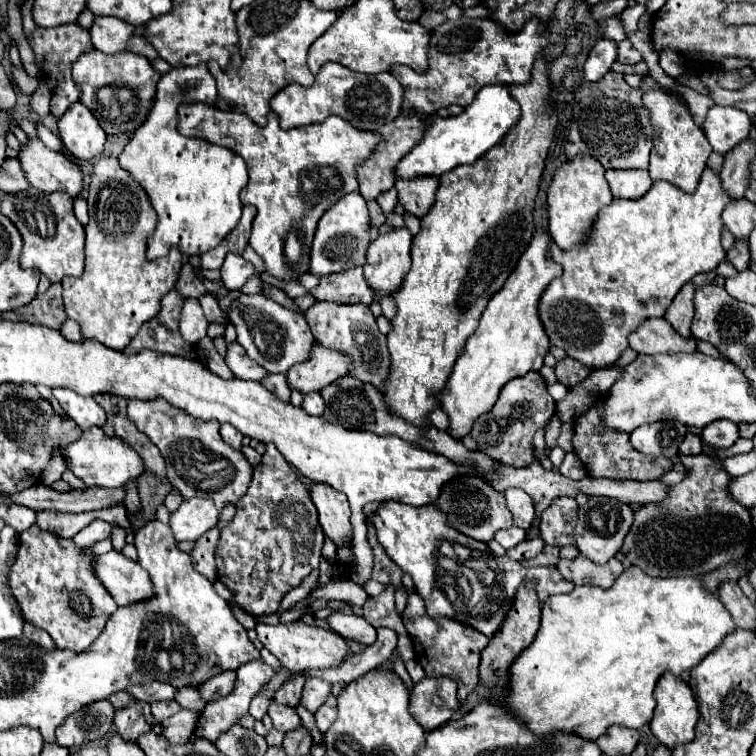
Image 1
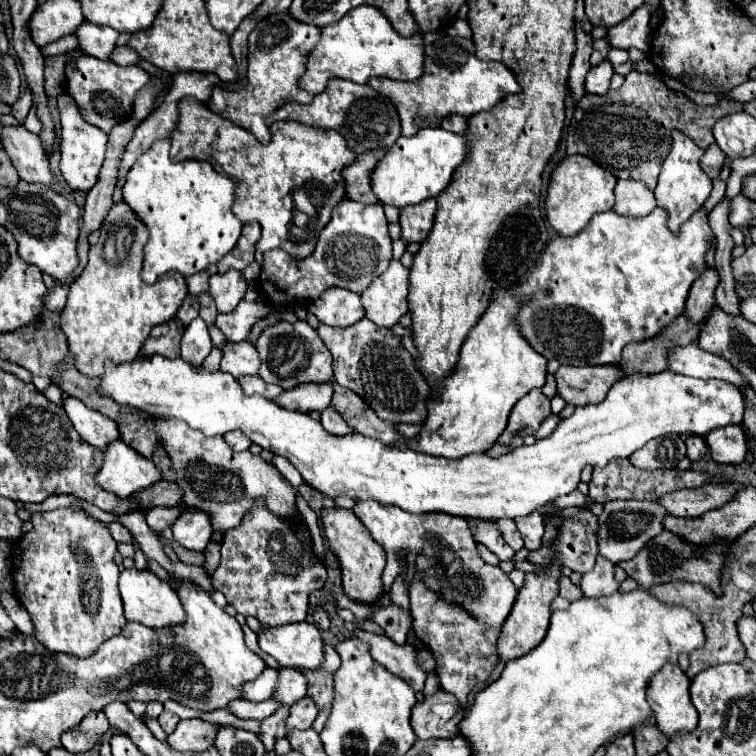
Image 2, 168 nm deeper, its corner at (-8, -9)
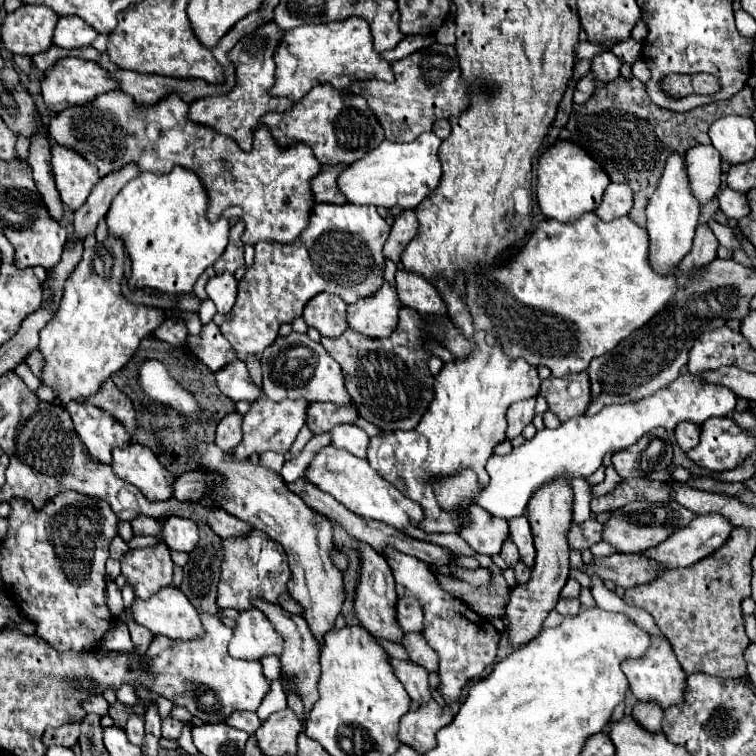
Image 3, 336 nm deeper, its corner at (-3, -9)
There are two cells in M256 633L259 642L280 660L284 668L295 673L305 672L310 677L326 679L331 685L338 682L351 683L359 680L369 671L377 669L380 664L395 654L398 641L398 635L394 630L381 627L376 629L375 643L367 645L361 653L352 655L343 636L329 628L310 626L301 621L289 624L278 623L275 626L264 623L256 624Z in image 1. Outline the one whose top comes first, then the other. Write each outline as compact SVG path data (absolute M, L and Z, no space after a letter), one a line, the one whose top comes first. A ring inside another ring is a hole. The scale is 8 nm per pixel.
M301 621L289 624L278 623L275 626L264 623L256 624L256 633L264 648L278 658L284 668L295 673L304 673L311 669L318 671L336 669L353 656L343 636L329 628L310 626Z
M387 627L378 628L375 643L367 645L361 653L353 654L341 667L327 671L311 669L305 673L310 677L326 679L331 685L338 682L351 683L390 659L390 656L395 654L397 641L398 635L394 630Z

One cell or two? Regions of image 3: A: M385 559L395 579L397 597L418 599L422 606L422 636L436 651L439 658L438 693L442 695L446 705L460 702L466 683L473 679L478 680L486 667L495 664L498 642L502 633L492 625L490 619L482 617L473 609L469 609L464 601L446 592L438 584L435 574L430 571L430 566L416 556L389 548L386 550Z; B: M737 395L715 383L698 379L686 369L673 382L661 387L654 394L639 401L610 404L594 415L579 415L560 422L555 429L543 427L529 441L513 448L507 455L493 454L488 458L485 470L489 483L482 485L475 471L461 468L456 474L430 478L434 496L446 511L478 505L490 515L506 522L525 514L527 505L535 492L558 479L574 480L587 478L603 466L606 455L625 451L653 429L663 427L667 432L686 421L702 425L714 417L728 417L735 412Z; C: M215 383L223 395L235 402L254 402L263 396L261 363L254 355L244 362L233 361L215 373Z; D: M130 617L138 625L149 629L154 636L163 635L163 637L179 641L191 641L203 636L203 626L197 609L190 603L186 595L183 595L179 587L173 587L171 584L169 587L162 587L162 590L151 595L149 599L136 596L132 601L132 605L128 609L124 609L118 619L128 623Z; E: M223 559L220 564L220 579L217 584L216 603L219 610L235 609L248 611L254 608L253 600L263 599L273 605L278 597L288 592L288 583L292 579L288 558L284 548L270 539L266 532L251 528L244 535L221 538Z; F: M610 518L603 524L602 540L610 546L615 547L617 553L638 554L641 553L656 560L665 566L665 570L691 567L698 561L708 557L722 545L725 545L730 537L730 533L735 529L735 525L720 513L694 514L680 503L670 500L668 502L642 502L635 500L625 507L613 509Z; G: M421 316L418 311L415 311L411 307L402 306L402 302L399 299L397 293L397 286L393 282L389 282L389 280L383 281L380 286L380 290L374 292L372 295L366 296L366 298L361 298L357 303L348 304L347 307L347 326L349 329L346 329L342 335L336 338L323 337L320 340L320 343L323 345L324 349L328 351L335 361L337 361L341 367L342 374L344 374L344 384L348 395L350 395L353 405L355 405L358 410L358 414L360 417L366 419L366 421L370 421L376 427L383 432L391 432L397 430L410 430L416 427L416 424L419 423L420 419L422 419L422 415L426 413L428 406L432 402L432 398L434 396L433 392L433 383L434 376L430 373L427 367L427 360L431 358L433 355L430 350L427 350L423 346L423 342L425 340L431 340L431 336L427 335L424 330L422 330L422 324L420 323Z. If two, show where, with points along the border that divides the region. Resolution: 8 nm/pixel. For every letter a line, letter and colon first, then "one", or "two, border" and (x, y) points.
A: one
B: one
C: two, border (244, 362), (248, 374), (260, 387)
D: one
E: one
F: two, border (695, 514), (686, 524), (679, 526), (661, 542), (642, 553)
G: two, border (402, 306), (399, 310), (396, 325), (387, 336), (368, 337), (357, 330), (348, 329)

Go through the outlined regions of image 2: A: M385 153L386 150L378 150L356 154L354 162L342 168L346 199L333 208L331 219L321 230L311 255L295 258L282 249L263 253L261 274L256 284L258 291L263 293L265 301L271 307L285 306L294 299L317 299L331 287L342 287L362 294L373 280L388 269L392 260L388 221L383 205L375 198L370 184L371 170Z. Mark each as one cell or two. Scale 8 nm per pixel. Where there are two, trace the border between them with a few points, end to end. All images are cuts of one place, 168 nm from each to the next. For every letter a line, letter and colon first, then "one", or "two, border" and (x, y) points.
A: two, border (346, 198), (364, 204), (378, 202)

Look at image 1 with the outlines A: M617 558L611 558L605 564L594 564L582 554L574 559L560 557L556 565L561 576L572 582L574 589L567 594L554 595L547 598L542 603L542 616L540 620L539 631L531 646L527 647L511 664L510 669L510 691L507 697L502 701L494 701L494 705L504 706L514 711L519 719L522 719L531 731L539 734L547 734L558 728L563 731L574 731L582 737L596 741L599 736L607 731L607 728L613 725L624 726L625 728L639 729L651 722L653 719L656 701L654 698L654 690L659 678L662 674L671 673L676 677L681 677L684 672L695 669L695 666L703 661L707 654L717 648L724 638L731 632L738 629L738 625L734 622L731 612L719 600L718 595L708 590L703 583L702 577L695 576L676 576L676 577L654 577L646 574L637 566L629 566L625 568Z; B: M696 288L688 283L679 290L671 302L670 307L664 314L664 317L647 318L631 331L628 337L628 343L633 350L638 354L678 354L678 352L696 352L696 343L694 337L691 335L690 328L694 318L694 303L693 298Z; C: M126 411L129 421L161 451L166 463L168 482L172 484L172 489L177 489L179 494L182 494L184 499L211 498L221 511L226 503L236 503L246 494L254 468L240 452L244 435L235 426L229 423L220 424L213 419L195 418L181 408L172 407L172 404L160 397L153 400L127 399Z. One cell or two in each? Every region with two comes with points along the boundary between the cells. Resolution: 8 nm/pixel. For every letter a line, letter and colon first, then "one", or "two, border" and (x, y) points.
A: two, border (626, 569), (607, 588), (590, 584), (574, 587)
B: two, border (664, 317), (670, 326), (682, 337), (691, 337)
C: two, border (220, 424), (219, 432), (222, 439), (232, 448), (239, 450)

